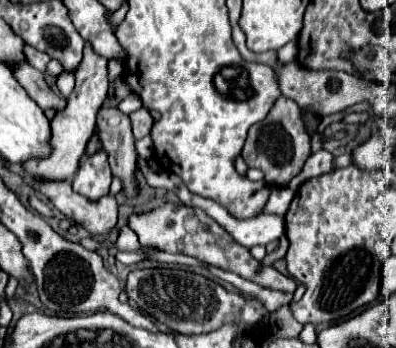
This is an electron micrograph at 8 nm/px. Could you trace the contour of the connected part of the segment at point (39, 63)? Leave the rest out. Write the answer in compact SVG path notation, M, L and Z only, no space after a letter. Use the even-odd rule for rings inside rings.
M25 45L23 53L25 53L25 59L27 59L27 63L29 63L31 67L35 67L35 69L39 69L39 71L45 71L45 67L47 67L47 63L49 63L49 55L47 55L47 53L37 51L37 49L29 47L29 45Z

